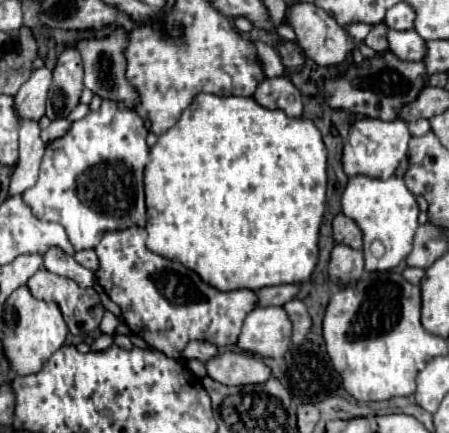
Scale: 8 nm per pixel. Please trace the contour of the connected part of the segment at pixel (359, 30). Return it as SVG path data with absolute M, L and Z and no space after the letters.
M350 24L350 26L346 26L346 32L348 32L356 42L364 40L366 34L368 34L368 30L372 30L370 24Z

